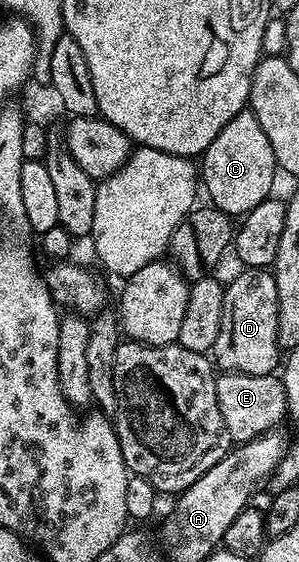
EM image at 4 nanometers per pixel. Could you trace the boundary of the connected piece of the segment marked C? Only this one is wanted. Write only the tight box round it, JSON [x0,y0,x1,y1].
[200,108,278,216]

